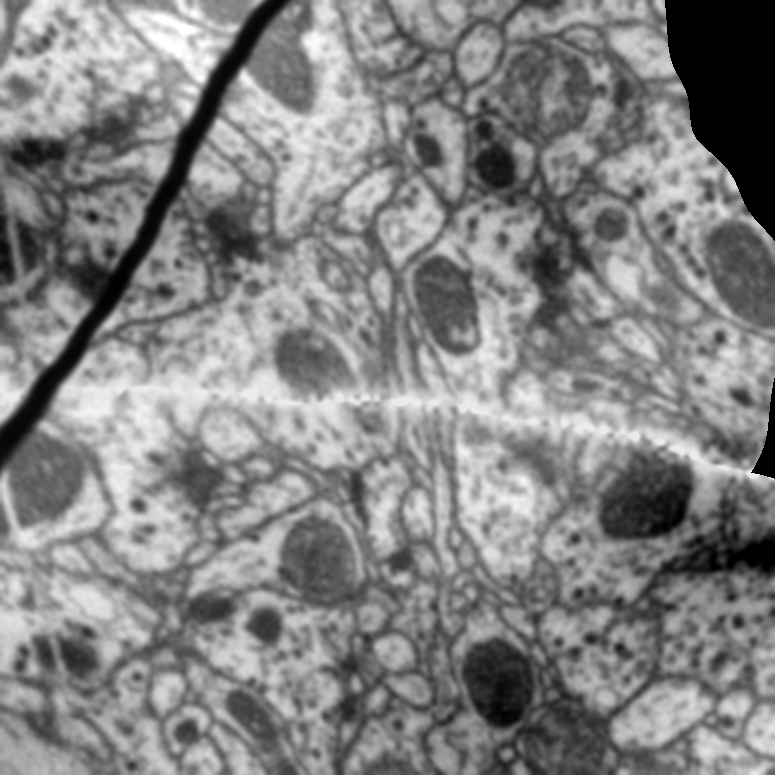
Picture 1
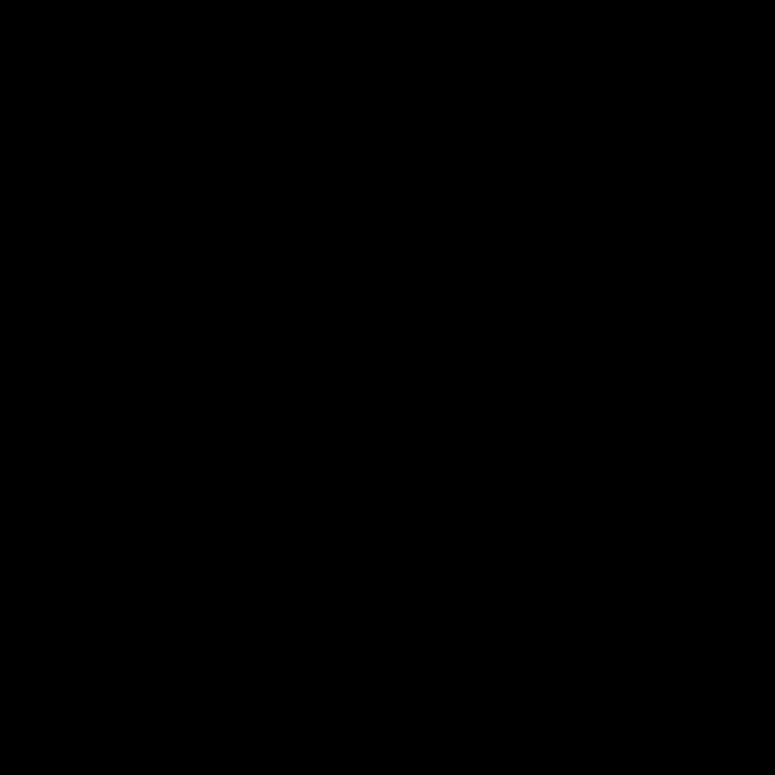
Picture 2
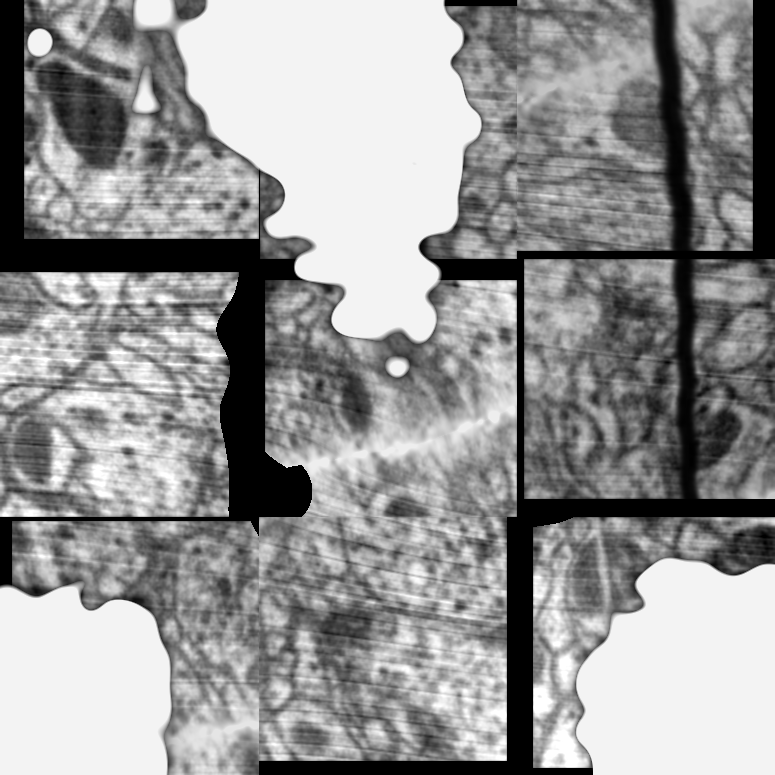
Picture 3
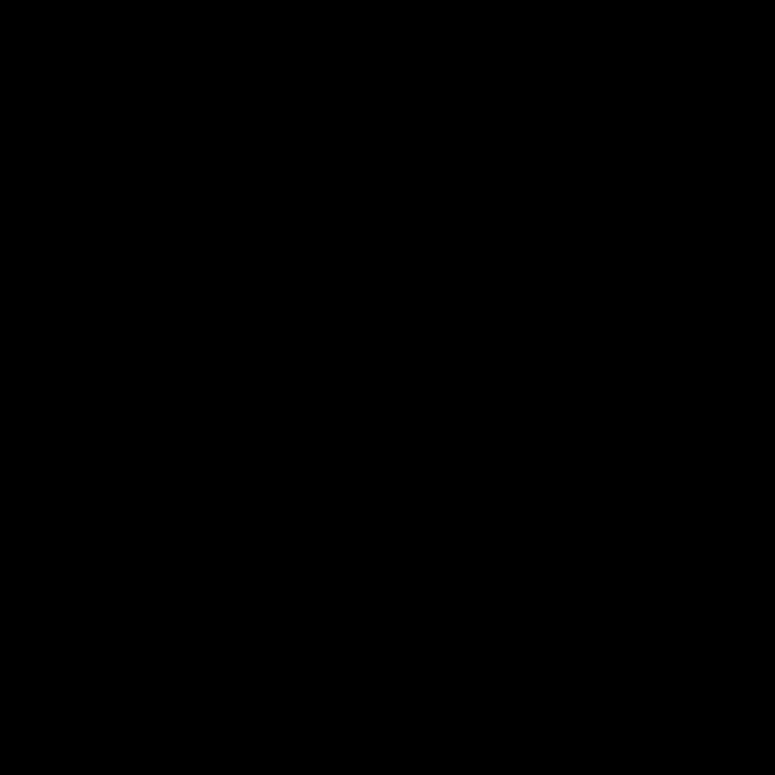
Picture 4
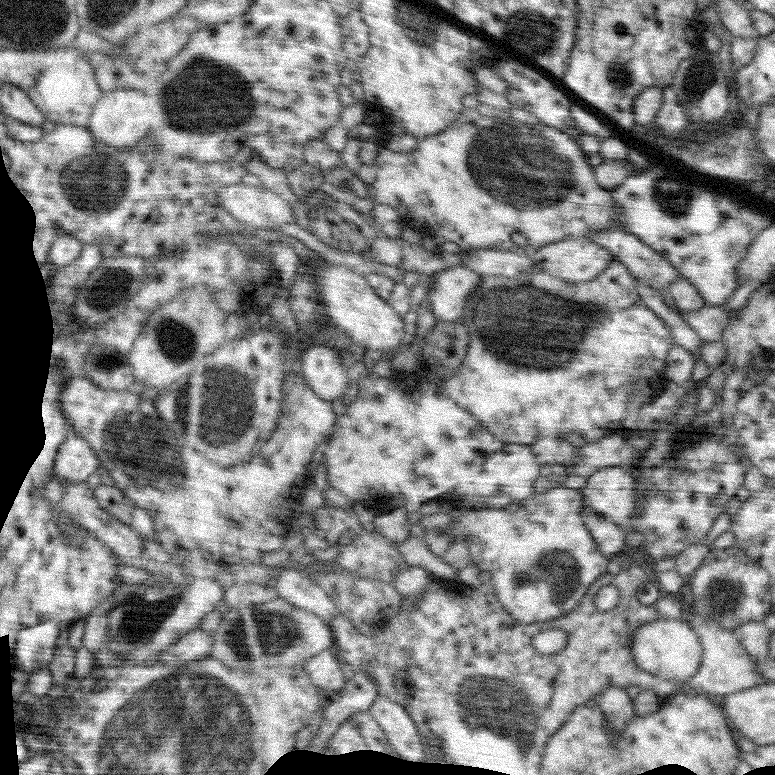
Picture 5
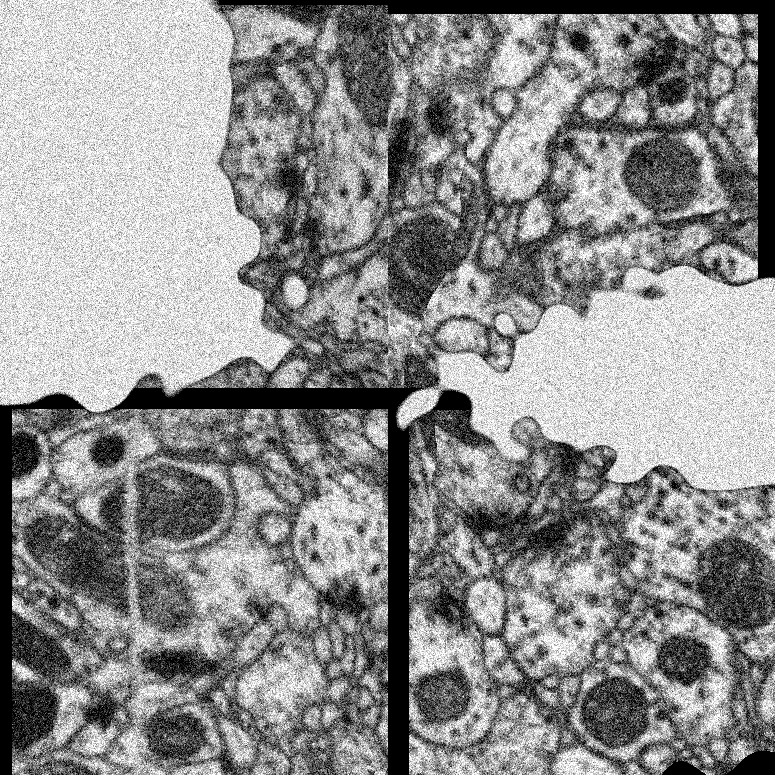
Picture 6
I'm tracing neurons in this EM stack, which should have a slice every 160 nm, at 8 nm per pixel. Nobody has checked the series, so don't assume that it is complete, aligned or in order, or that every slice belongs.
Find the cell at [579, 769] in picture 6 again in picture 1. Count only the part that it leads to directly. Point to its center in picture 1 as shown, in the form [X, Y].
[394, 652]

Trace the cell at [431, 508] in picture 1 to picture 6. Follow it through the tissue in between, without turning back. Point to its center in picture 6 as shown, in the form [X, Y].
[487, 602]

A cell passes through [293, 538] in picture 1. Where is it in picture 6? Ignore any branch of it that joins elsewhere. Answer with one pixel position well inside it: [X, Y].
[442, 688]

